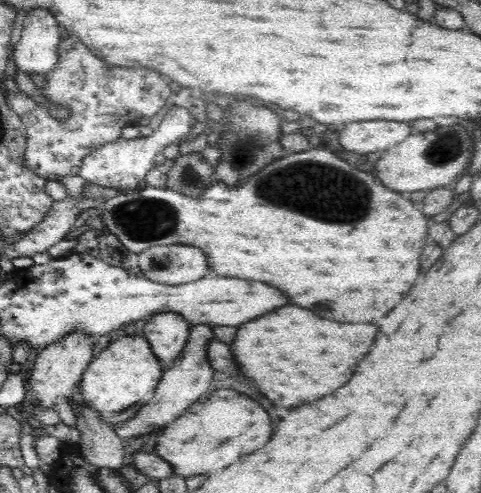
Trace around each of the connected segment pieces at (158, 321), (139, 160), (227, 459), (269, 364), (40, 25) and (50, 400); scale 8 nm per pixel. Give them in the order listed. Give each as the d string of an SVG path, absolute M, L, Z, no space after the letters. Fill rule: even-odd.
M162 312L146 319L143 337L148 339L152 352L164 368L169 368L184 350L190 325L183 316L175 312Z
M172 107L159 125L154 125L153 131L146 137L136 137L134 139L118 138L114 142L109 142L91 150L84 156L79 166L79 175L86 181L104 186L115 188L121 191L134 190L139 188L150 169L156 165L154 156L160 154L170 144L182 140L184 136L190 134L194 119L185 107Z
M211 388L208 394L204 394L204 398L193 402L192 406L183 411L178 420L174 420L164 428L164 432L158 436L153 453L168 462L174 468L174 474L196 476L196 474L206 474L234 464L240 456L262 448L270 440L270 436L272 436L272 424L268 418L268 410L264 410L260 402L252 402L252 398L246 398L234 390Z
M282 306L264 318L238 328L234 356L242 376L254 384L274 406L290 408L332 394L344 386L354 364L370 352L378 328L374 324L344 324L316 316L298 306ZM262 342L262 344L256 344Z
M34 10L28 14L21 31L20 41L16 42L13 51L14 64L17 70L26 75L45 74L54 70L58 62L58 46L62 42L62 30L56 18L48 10Z
M70 332L62 340L52 342L42 352L32 356L30 376L24 382L25 397L21 402L24 409L21 413L24 414L24 420L28 422L28 426L31 426L30 434L34 437L44 435L42 427L45 425L40 419L36 419L34 410L38 410L38 406L53 409L57 407L58 396L72 395L72 390L81 381L81 374L96 355L94 340L96 340L94 336L86 336L82 332Z

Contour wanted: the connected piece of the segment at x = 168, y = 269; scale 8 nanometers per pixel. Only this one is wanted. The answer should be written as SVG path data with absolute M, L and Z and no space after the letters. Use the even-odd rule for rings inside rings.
M192 245L154 246L137 256L142 274L159 283L179 285L208 274L208 260Z

